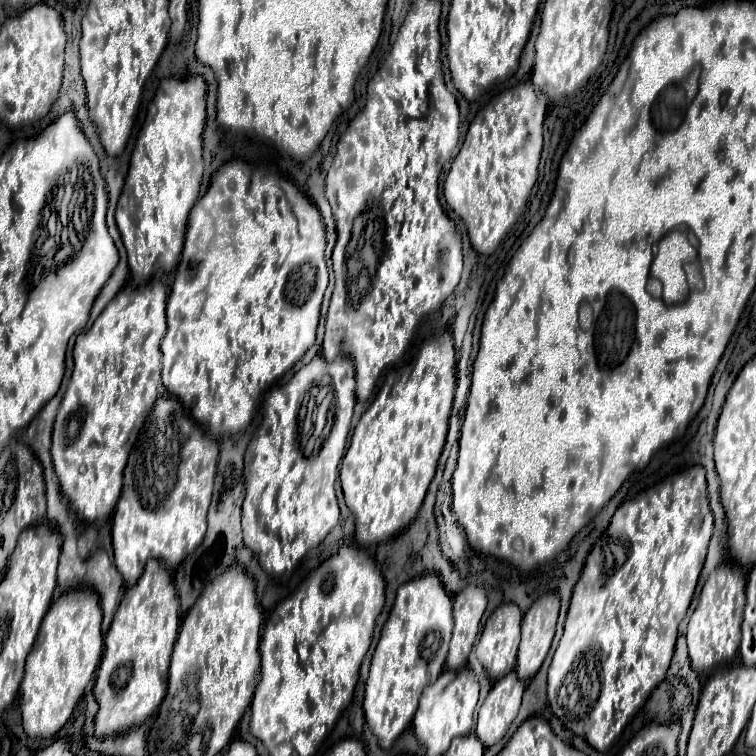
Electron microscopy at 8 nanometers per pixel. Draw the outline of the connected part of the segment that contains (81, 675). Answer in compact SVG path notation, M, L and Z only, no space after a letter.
M74 590L52 602L42 620L38 638L26 658L26 670L20 686L22 726L32 738L52 738L72 716L84 688L94 678L102 658L104 638L100 632L102 608L98 596L90 590Z

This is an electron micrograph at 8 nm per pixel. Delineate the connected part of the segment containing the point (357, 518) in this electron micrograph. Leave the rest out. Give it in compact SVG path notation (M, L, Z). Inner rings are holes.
M448 332L434 336L430 344L432 346L422 346L418 356L404 366L401 372L394 371L388 374L376 400L354 428L350 448L342 460L340 482L344 490L344 500L350 512L354 514L356 542L362 548L388 541L398 536L402 530L406 530L410 522L416 518L426 490L436 474L438 458L442 454L448 434L450 404L456 388L456 350L452 344L452 336Z

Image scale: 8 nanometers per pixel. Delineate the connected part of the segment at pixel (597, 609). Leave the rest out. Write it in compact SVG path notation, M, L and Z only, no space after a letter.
M692 466L666 478L634 500L624 502L586 558L570 600L562 640L550 664L548 702L560 722L574 734L586 738L598 752L608 750L628 720L646 704L652 690L666 678L678 624L692 602L712 536L714 518L706 496L702 466Z

